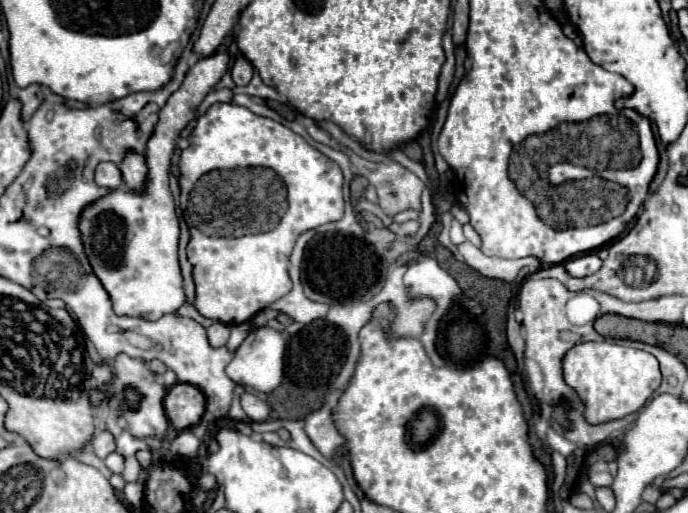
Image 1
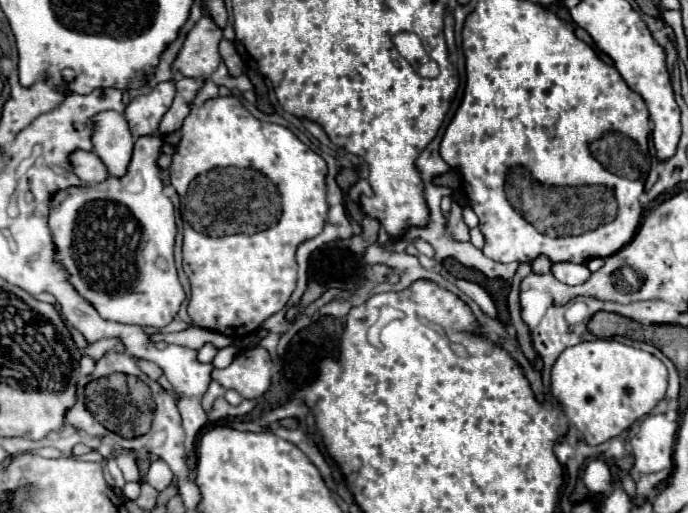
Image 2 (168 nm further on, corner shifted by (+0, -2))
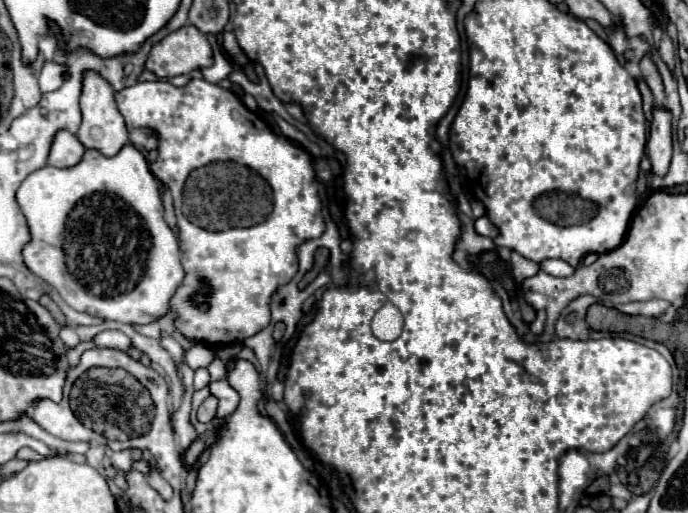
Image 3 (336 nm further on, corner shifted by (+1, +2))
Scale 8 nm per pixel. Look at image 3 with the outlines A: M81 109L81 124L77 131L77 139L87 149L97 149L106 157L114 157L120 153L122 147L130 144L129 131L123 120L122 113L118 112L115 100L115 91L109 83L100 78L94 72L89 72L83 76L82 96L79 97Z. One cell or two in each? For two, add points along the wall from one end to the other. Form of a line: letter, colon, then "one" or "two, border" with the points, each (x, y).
A: one

